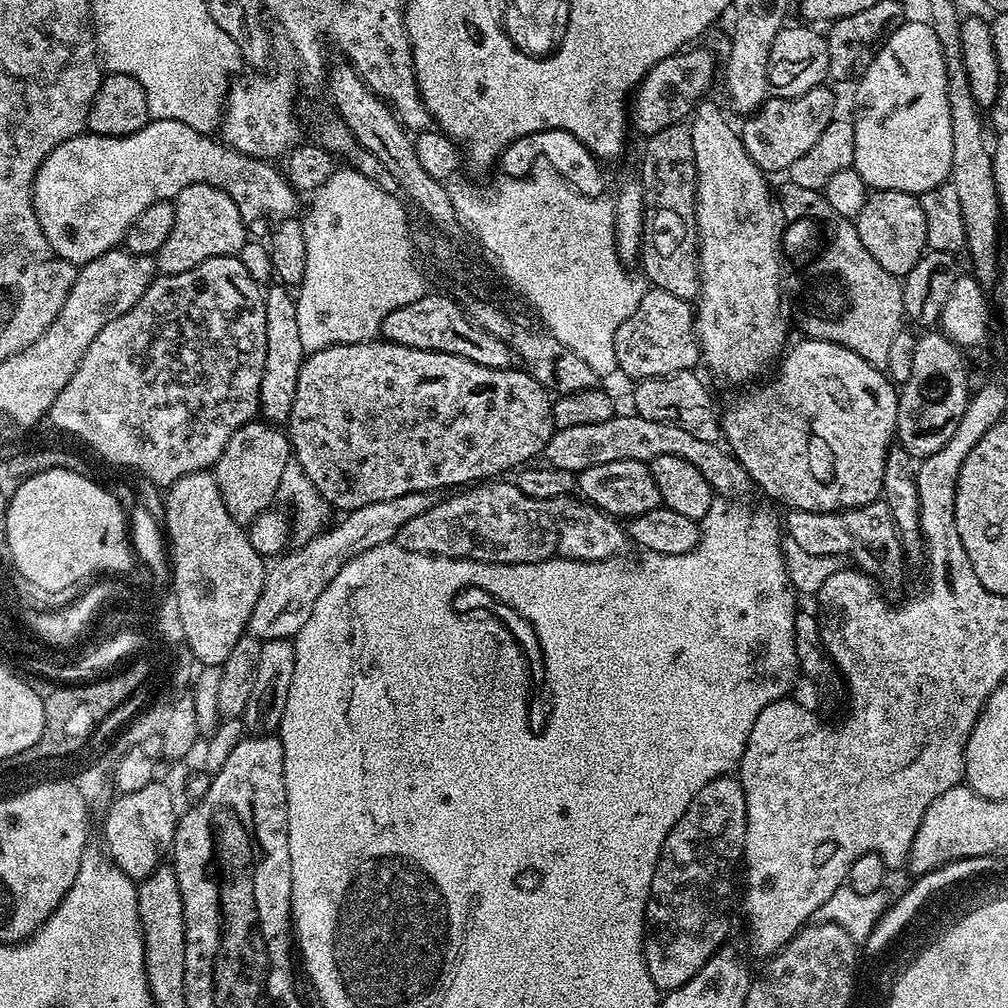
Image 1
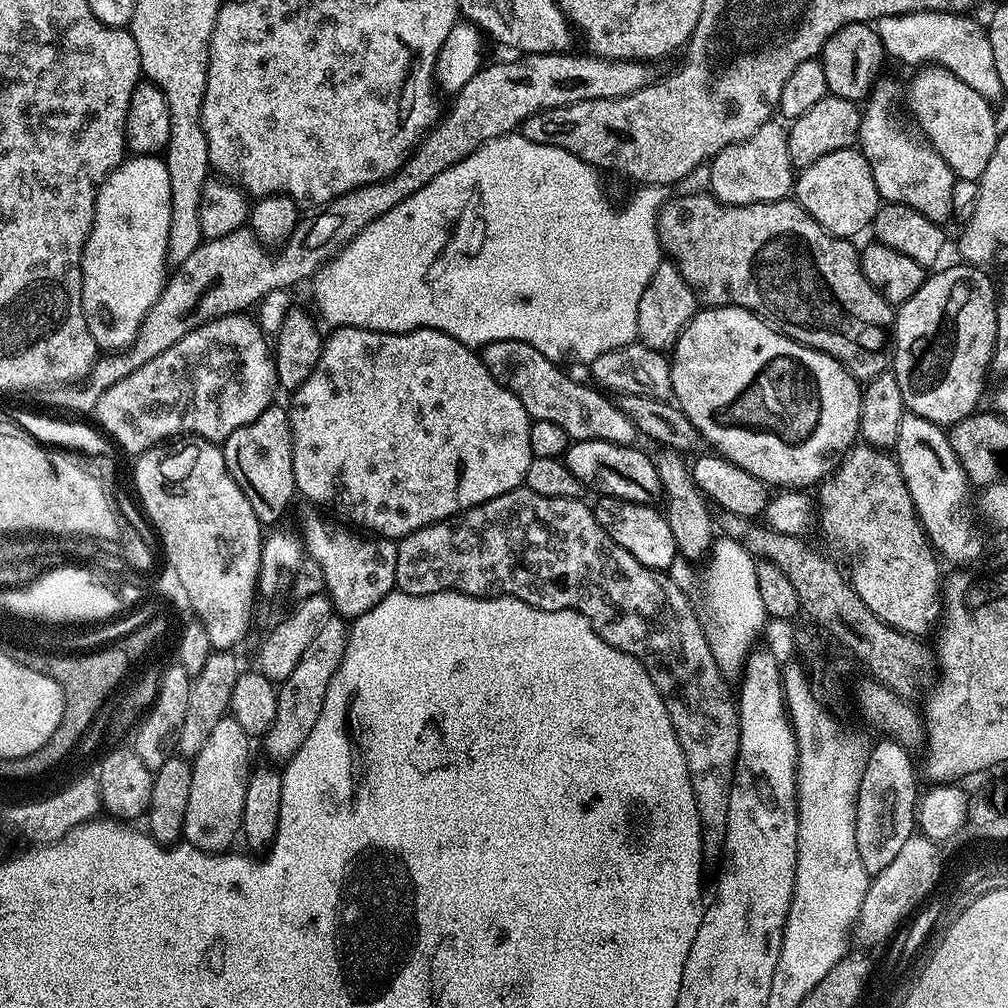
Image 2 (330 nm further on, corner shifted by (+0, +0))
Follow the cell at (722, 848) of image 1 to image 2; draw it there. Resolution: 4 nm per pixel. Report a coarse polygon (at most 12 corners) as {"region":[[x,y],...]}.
{"region":[[521,486],[397,543],[415,596],[581,612],[650,674],[719,857],[740,710],[696,610],[584,500]]}

